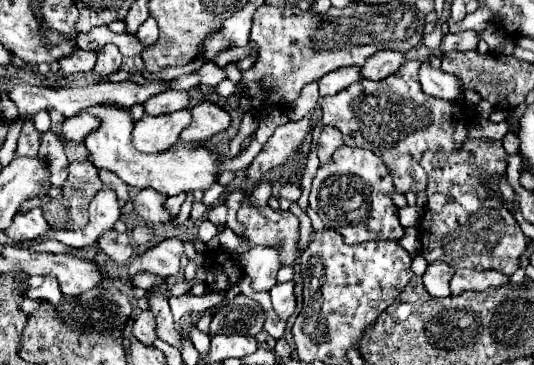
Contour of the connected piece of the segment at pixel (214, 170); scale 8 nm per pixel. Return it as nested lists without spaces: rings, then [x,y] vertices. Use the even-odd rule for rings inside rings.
[[[92,106],[88,108],[88,112],[92,112],[94,116],[100,116],[100,128],[92,132],[92,136],[88,136],[88,140],[84,142],[92,154],[94,166],[114,172],[128,186],[136,186],[140,190],[154,188],[164,196],[176,196],[180,192],[194,192],[194,190],[206,192],[218,180],[220,166],[224,162],[224,156],[218,150],[210,150],[206,146],[182,146],[180,144],[156,156],[142,154],[130,144],[134,122],[126,110],[120,110],[114,106]]]

